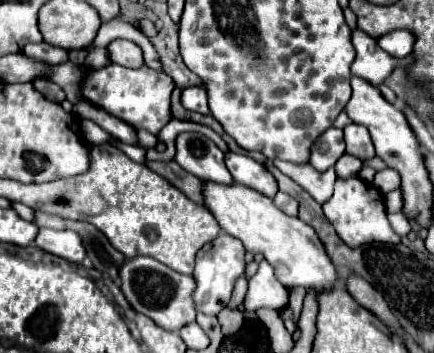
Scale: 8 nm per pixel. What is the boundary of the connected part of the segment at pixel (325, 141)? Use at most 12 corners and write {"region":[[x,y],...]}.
{"region":[[330,128],[310,148],[310,166],[324,172],[344,154],[342,130]]}

